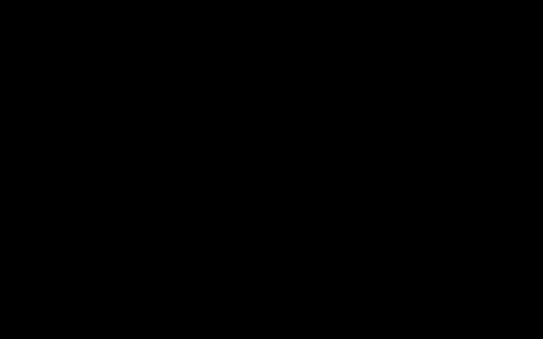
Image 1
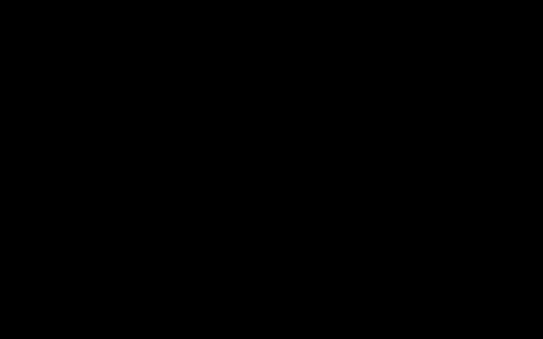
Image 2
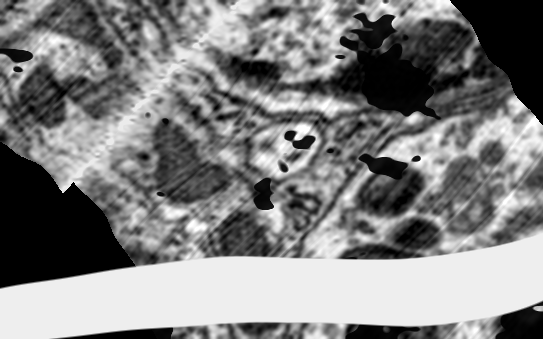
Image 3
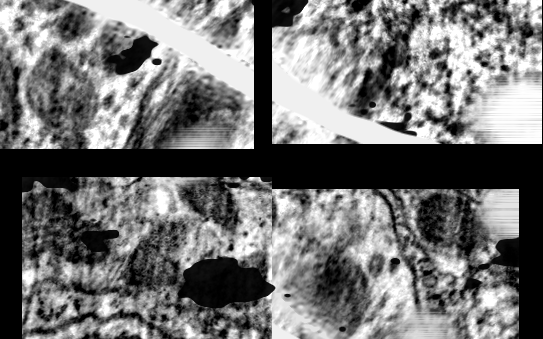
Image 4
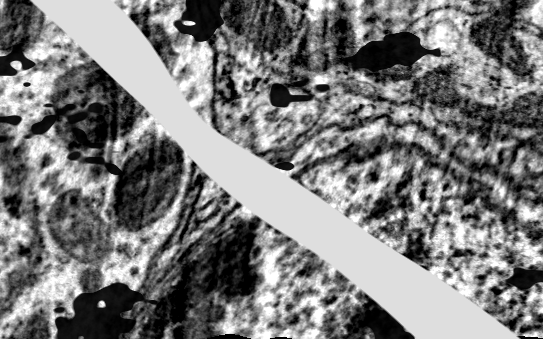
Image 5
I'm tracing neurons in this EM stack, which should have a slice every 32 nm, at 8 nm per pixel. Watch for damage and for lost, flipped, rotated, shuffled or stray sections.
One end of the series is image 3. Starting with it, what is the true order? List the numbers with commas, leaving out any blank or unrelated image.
3, 4, 5

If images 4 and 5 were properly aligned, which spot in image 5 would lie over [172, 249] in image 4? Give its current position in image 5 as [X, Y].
[460, 76]

